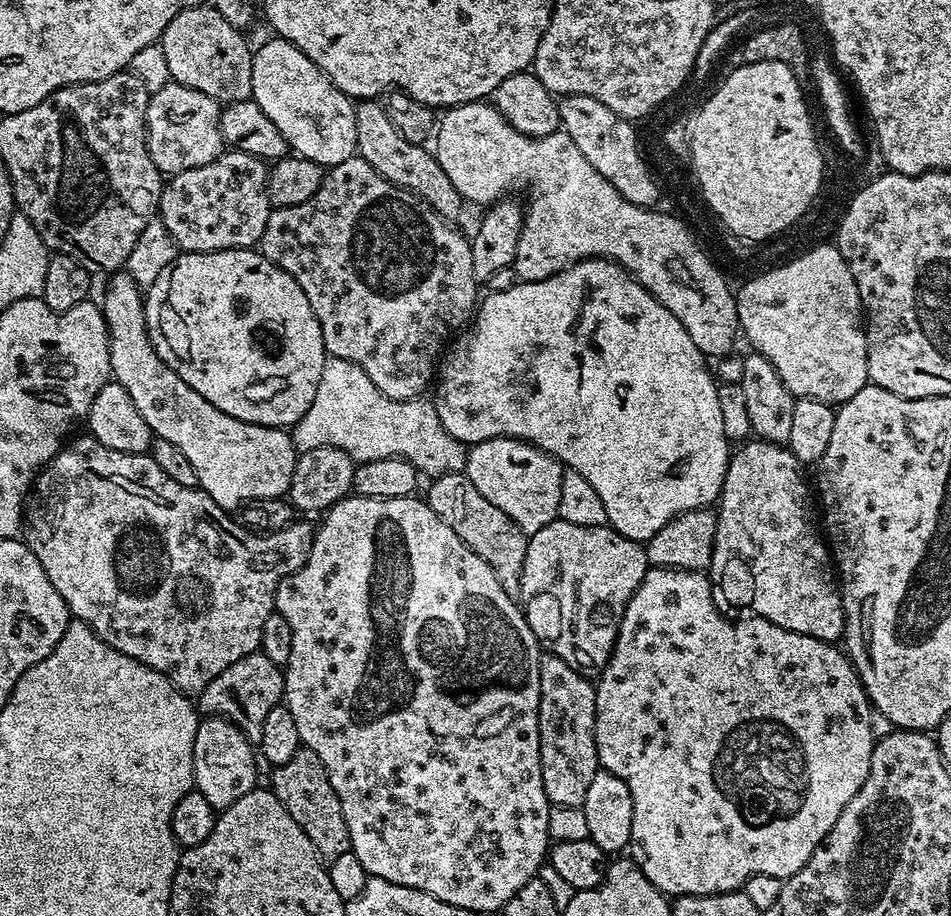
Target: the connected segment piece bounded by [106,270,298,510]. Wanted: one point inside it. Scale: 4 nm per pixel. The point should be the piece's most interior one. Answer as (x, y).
(237, 462)

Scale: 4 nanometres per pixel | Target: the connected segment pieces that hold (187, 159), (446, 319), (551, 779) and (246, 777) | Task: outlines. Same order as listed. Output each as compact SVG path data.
M175 82L151 93L144 129L148 153L157 170L162 174L175 174L206 166L219 158L226 144L219 130L221 109L214 98Z
M357 154L346 158L346 162L331 165L325 171L322 186L318 186L318 194L314 194L314 198L306 198L306 202L302 202L298 206L273 207L270 218L266 222L266 230L258 245L258 251L267 260L274 262L282 270L286 270L286 274L290 274L290 278L294 278L294 282L298 282L298 286L302 286L302 294L306 294L306 298L310 298L310 306L314 310L322 330L325 353L328 356L337 356L362 366L362 370L366 370L370 382L374 382L374 386L378 386L378 390L382 390L382 394L395 400L414 400L427 393L424 391L427 390L428 383L430 383L429 388L433 383L438 372L438 361L445 351L444 339L448 335L451 337L457 330L463 329L473 319L478 308L478 295L476 296L478 282L474 278L474 262L472 261L472 246L469 237L455 232L448 225L451 223L445 217L439 216L437 212L429 211L427 220L415 206L417 207L405 189L398 188L386 178L382 178L382 174L378 174L378 170L374 170L374 166L370 166L370 162L366 162Z
M551 654L539 657L540 701L538 702L538 734L542 786L549 805L561 808L583 808L586 790L594 782L600 759L594 738L596 725L596 689L589 677L578 674L562 658Z
M208 716L201 719L198 730L194 734L192 779L195 791L200 792L202 798L206 798L206 802L210 802L212 808L223 810L234 806L234 802L238 802L238 798L242 798L242 794L250 794L252 789L257 787L256 760L258 764L258 756L254 751L253 741L249 740L236 725L231 724L229 720L223 720L221 716Z

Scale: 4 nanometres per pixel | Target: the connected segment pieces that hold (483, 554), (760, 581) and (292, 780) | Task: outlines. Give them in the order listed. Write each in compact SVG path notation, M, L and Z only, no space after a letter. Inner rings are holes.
M451 472L445 476L437 476L431 481L428 488L426 502L490 570L494 570L494 578L502 585L502 590L511 600L519 601L520 579L522 578L522 566L526 562L526 550L528 549L528 537L513 520L506 518L498 506L490 506L482 494L478 494L474 482L463 472Z
M759 438L741 443L731 453L728 473L720 491L716 545L712 555L711 579L719 595L732 604L753 608L761 620L782 626L791 632L806 632L819 640L836 642L844 635L844 597L838 587L838 573L829 545L819 527L812 528L808 503L814 500L810 480L804 477L805 465L784 444L772 444Z
M301 746L290 758L290 762L277 765L271 769L271 791L286 806L290 818L302 826L306 838L314 846L321 860L331 862L350 851L350 830L346 826L346 818L342 814L342 802L338 802L338 794L334 794L334 786L330 786L330 778L326 774L326 766L322 766L322 758L314 754L314 750Z

